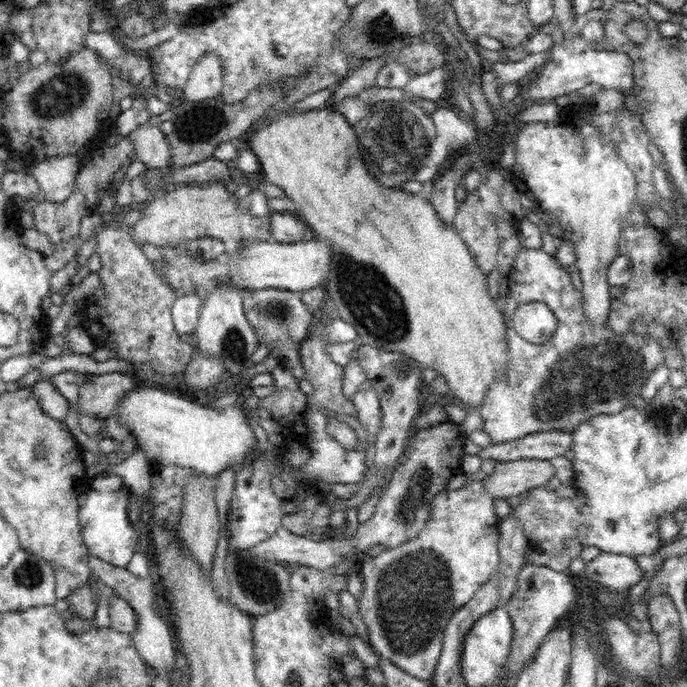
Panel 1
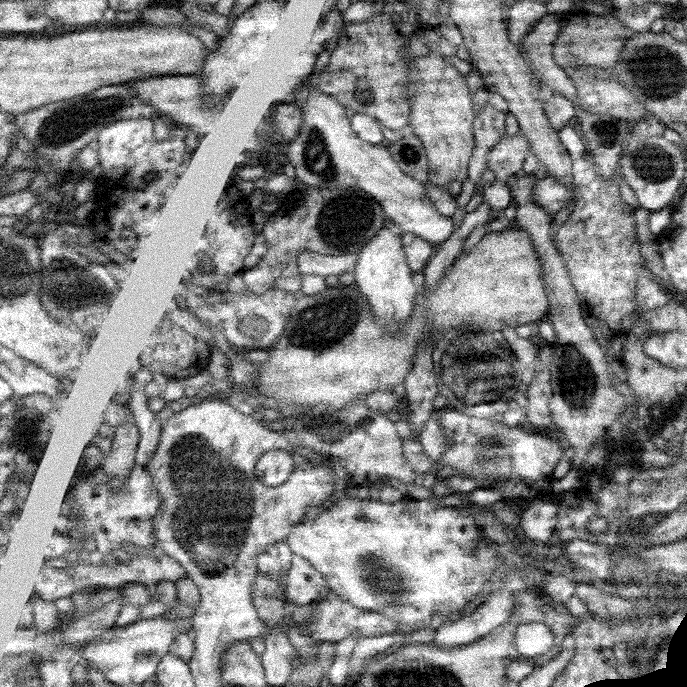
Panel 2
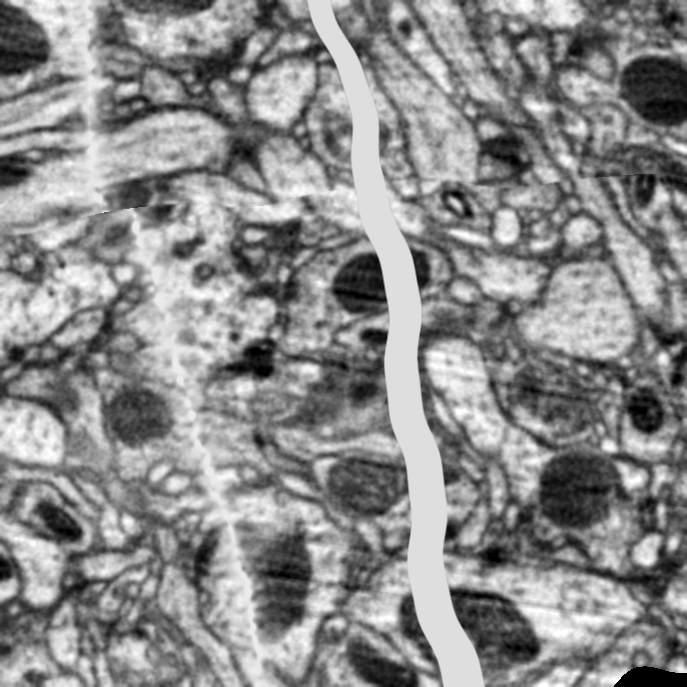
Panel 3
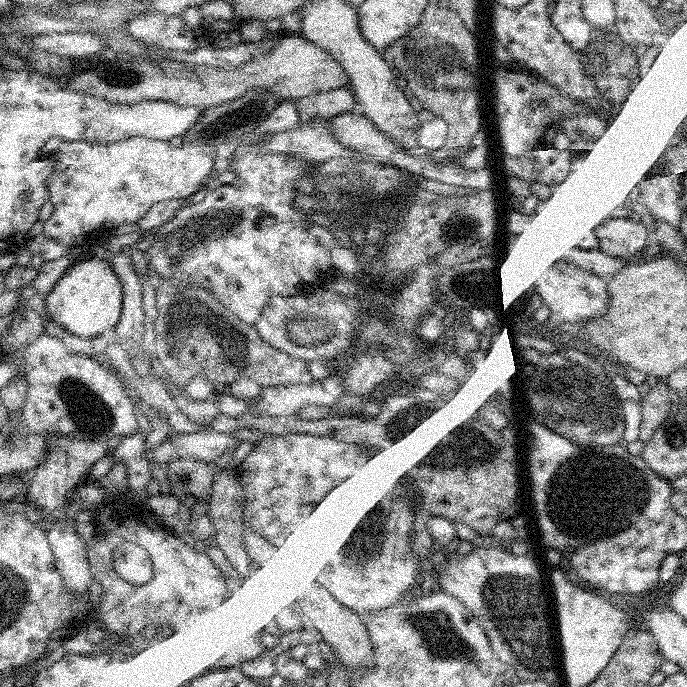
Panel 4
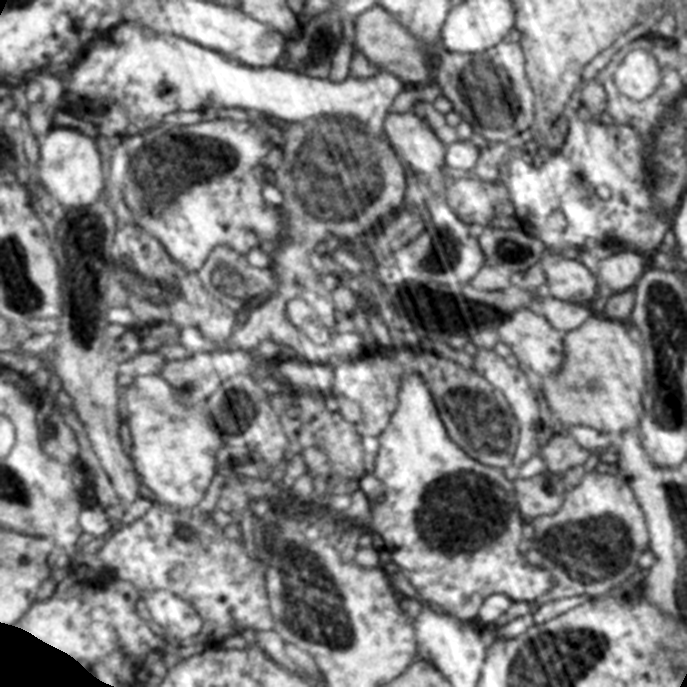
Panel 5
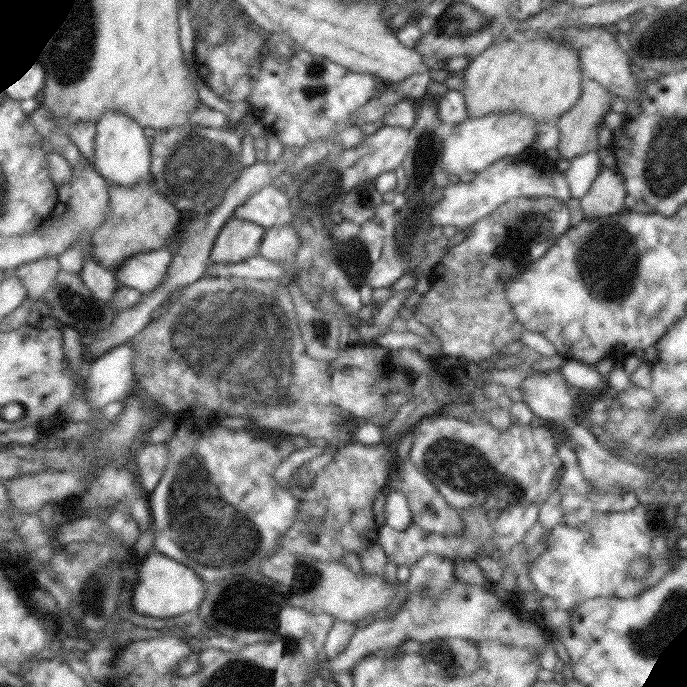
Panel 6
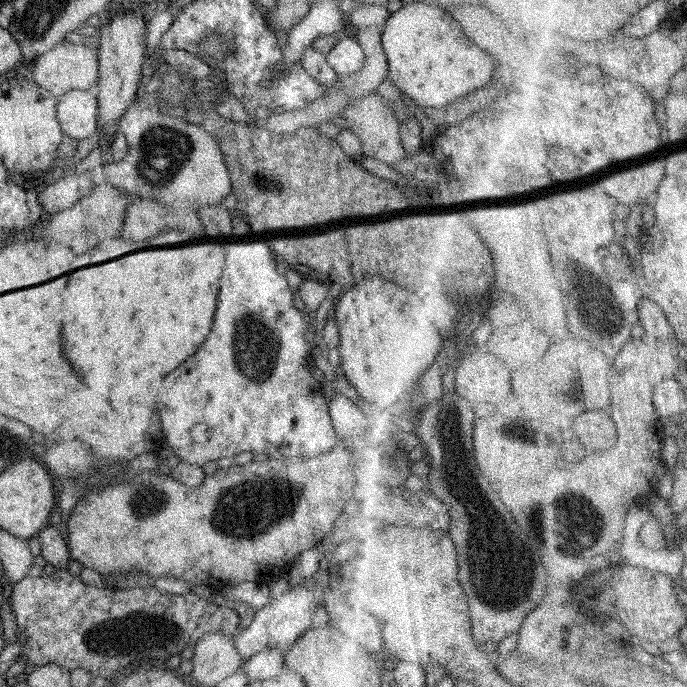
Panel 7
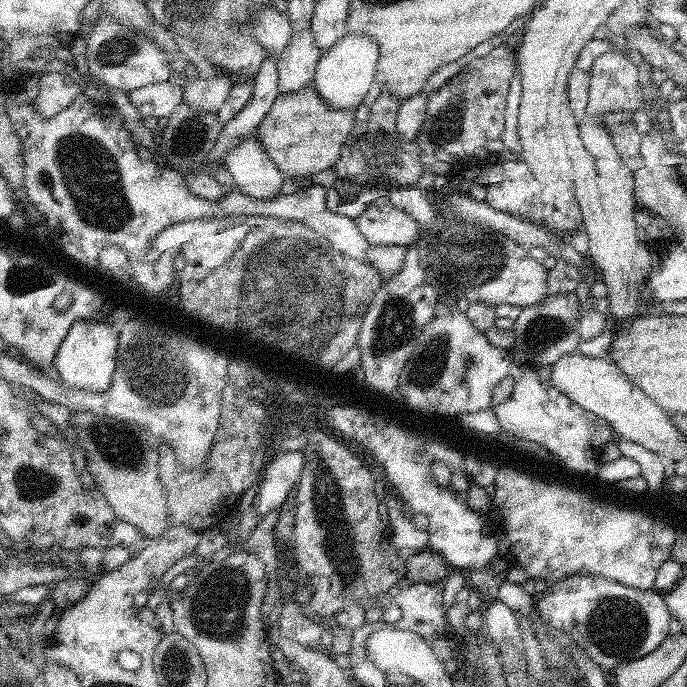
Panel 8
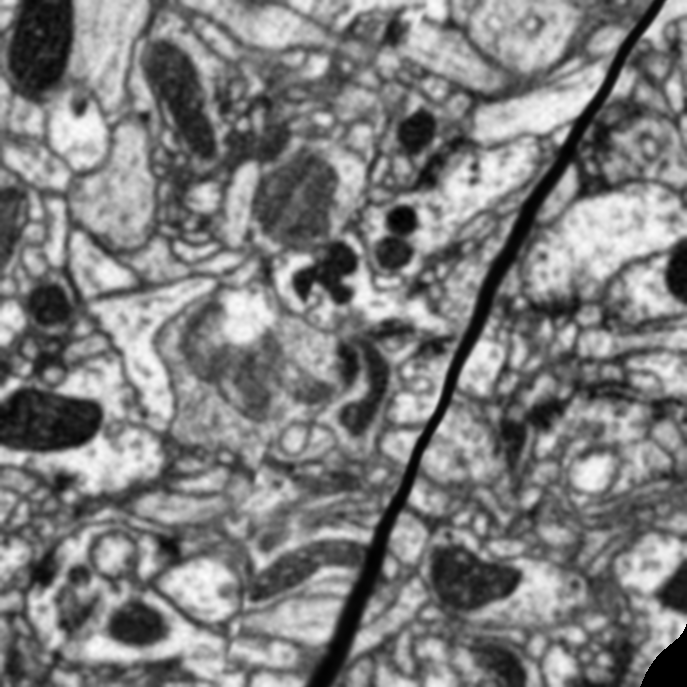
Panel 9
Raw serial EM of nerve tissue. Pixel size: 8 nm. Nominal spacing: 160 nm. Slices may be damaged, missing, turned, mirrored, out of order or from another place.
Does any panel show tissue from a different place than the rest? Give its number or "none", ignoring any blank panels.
7

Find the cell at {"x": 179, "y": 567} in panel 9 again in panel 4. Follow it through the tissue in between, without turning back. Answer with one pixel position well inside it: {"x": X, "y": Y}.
{"x": 89, "y": 299}

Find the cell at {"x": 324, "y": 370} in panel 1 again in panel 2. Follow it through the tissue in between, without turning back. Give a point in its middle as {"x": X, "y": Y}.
{"x": 311, "y": 264}

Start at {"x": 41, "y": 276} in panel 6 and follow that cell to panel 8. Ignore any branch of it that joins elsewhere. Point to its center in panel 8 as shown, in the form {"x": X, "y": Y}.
{"x": 210, "y": 95}

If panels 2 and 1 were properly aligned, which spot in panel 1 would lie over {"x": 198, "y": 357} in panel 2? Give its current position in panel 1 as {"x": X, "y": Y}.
{"x": 443, "y": 423}

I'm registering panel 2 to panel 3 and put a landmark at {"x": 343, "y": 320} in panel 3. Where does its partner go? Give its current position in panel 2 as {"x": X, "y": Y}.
{"x": 319, "y": 255}

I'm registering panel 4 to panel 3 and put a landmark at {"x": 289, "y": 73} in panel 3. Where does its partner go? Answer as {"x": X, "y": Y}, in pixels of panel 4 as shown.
{"x": 392, "y": 11}

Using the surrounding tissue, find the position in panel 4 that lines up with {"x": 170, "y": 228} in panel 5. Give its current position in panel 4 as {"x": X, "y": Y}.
{"x": 209, "y": 295}

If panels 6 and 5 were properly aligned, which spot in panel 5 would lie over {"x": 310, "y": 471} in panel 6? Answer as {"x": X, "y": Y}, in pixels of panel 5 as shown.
{"x": 227, "y": 270}

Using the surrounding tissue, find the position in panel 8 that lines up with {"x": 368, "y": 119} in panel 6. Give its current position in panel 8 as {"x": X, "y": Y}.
{"x": 552, "y": 254}

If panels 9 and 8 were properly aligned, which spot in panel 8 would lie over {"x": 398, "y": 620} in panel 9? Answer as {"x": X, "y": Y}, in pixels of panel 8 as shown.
{"x": 154, "y": 586}

